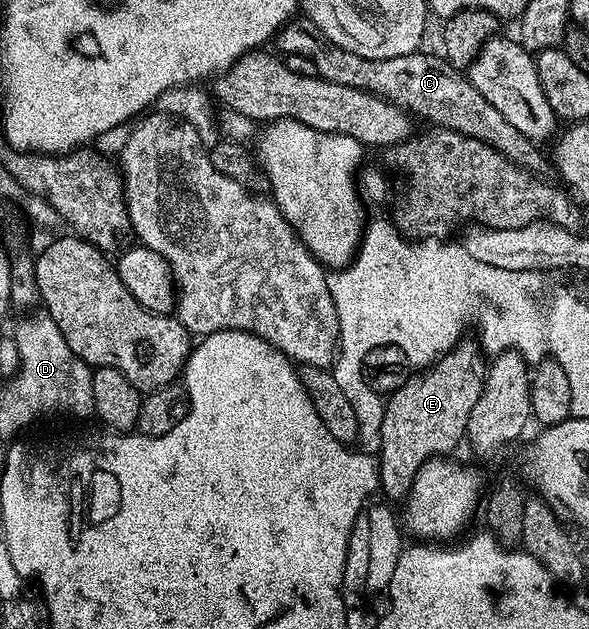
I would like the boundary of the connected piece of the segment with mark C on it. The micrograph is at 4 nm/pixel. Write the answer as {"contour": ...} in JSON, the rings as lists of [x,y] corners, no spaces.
{"contour":[[[304,18],[289,21],[277,33],[273,44],[274,47],[277,46],[276,51],[280,55],[309,58],[315,65],[316,75],[325,81],[373,93],[419,118],[421,116],[431,122],[430,125],[451,129],[452,132],[483,141],[513,164],[526,168],[530,174],[545,174],[545,171],[550,171],[551,164],[546,153],[544,156],[534,141],[519,134],[519,130],[515,130],[515,126],[511,126],[511,122],[507,122],[507,118],[491,102],[487,102],[462,73],[440,55],[437,57],[423,54],[424,51],[418,50],[396,58],[363,58],[362,55],[336,46],[314,23]]]}

